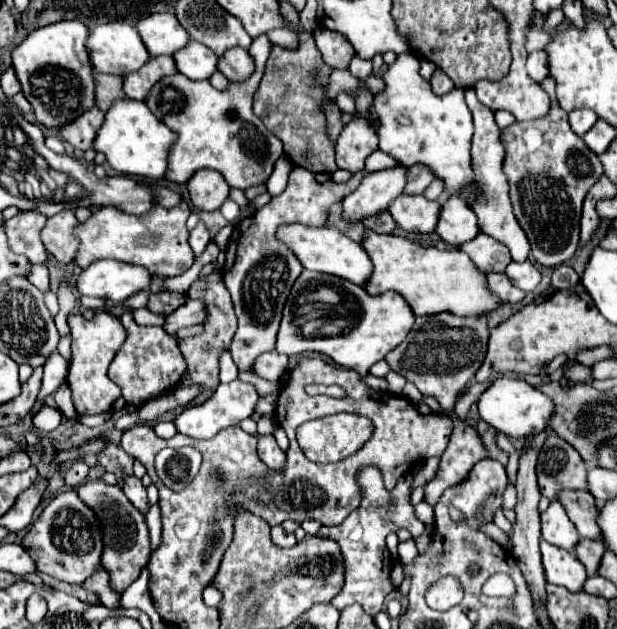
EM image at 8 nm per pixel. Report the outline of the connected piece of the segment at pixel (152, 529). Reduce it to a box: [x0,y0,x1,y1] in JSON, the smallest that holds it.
[145,504,161,551]

